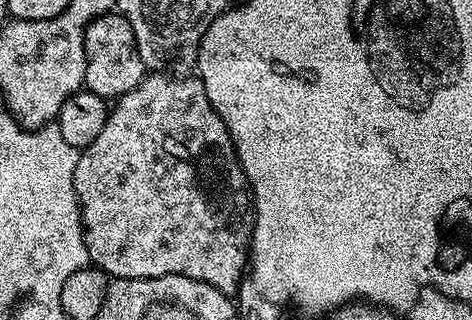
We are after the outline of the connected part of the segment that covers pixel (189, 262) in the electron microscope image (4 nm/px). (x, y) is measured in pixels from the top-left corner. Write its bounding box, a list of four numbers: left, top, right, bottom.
[72,72,253,295]

